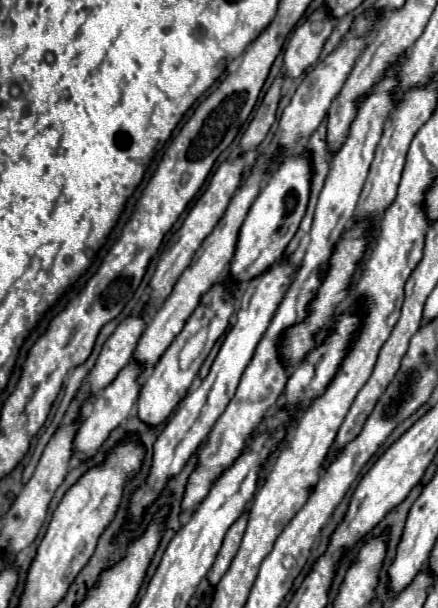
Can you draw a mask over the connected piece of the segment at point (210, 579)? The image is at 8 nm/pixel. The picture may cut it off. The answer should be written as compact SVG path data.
M244 513L244 517L240 517L240 521L236 521L236 525L232 525L232 529L228 529L224 541L222 541L222 547L220 547L220 553L206 577L206 583L208 585L218 585L218 581L224 577L224 573L228 571L238 547L240 547L240 541L244 537L244 531L246 531L246 525L248 525L248 513Z

